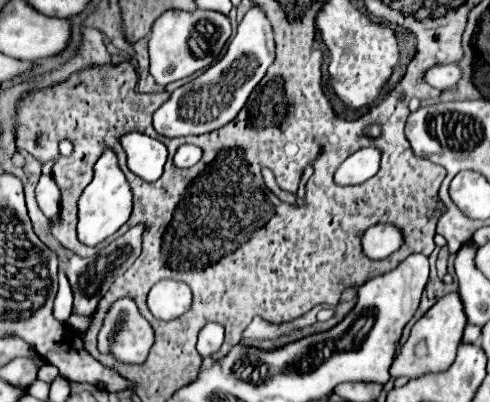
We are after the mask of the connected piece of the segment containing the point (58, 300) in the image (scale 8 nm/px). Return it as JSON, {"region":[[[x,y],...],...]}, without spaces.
{"region":[[[59,272],[59,292],[55,296],[55,316],[65,322],[67,314],[71,314],[71,304],[73,304],[73,292],[69,286],[69,280],[63,272]]]}

